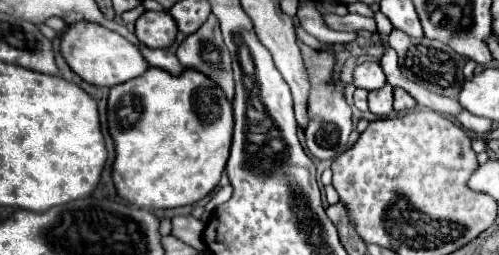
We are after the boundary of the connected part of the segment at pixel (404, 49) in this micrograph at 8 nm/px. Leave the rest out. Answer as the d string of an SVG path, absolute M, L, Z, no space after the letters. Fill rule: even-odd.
M393 30L389 36L389 44L397 50L399 54L399 70L403 72L405 78L409 78L411 82L421 84L423 88L441 94L441 96L449 96L455 98L459 94L459 88L465 82L463 76L463 66L465 66L465 58L459 56L457 52L453 52L451 48L447 48L447 44L439 44L437 40L429 40L429 38L411 38L401 30Z

